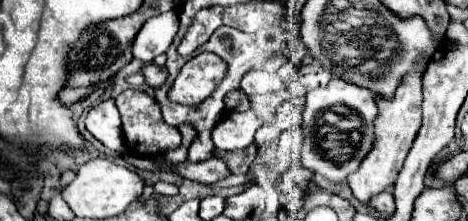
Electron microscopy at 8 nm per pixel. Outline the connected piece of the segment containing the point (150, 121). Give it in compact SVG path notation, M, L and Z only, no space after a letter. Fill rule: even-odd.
M130 88L130 90L124 90L122 94L116 96L116 106L118 106L120 118L122 118L122 128L124 128L128 152L138 154L138 156L160 156L160 154L166 154L166 152L180 146L182 136L180 136L178 128L172 128L164 122L160 106L152 96Z

